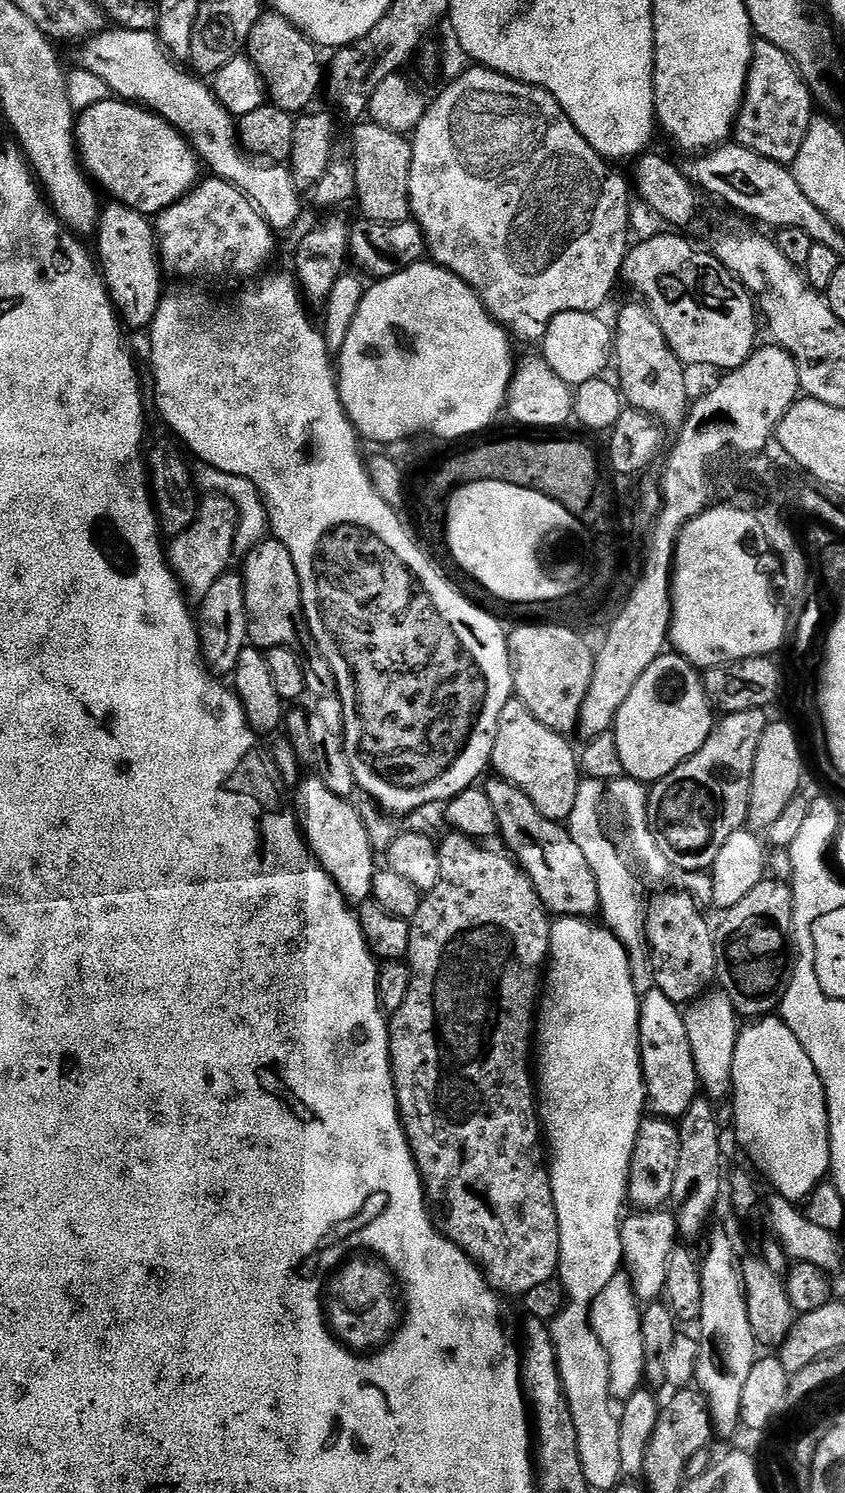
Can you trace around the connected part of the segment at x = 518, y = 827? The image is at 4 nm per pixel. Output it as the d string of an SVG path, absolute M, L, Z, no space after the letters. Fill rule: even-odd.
M492 778L486 784L486 790L494 810L498 810L500 835L504 836L516 863L530 878L534 890L538 890L538 898L542 898L549 913L556 918L595 917L600 911L598 882L594 882L594 870L590 870L586 854L582 854L582 849L578 842L574 842L567 827L559 820L546 818L546 814L542 814L538 806L534 806L534 802L530 802L530 798L518 790L518 786L508 784L505 780Z

